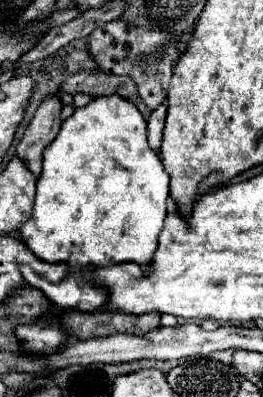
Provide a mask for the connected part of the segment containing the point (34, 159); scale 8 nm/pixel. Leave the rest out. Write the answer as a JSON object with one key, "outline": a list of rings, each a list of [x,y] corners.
{"outline":[[[56,96],[46,98],[38,106],[38,110],[32,118],[32,124],[26,128],[26,134],[16,148],[16,156],[26,164],[26,168],[34,174],[34,178],[38,178],[42,172],[44,148],[60,132],[60,124],[62,124],[60,110],[62,110],[62,102]]]}

